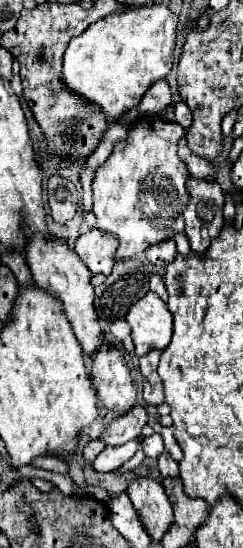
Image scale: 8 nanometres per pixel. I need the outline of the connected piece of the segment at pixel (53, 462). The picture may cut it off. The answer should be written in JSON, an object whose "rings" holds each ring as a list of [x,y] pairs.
{"rings":[[[38,456],[32,460],[30,465],[60,474],[66,474],[68,472],[68,464],[52,456]]]}

